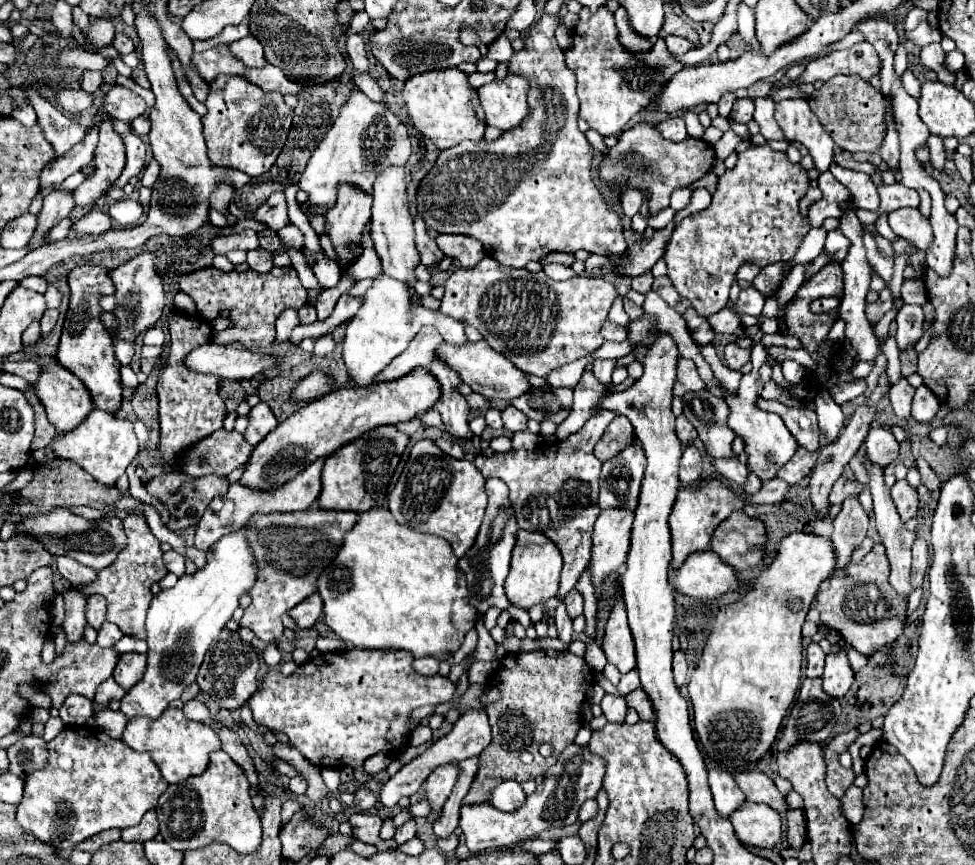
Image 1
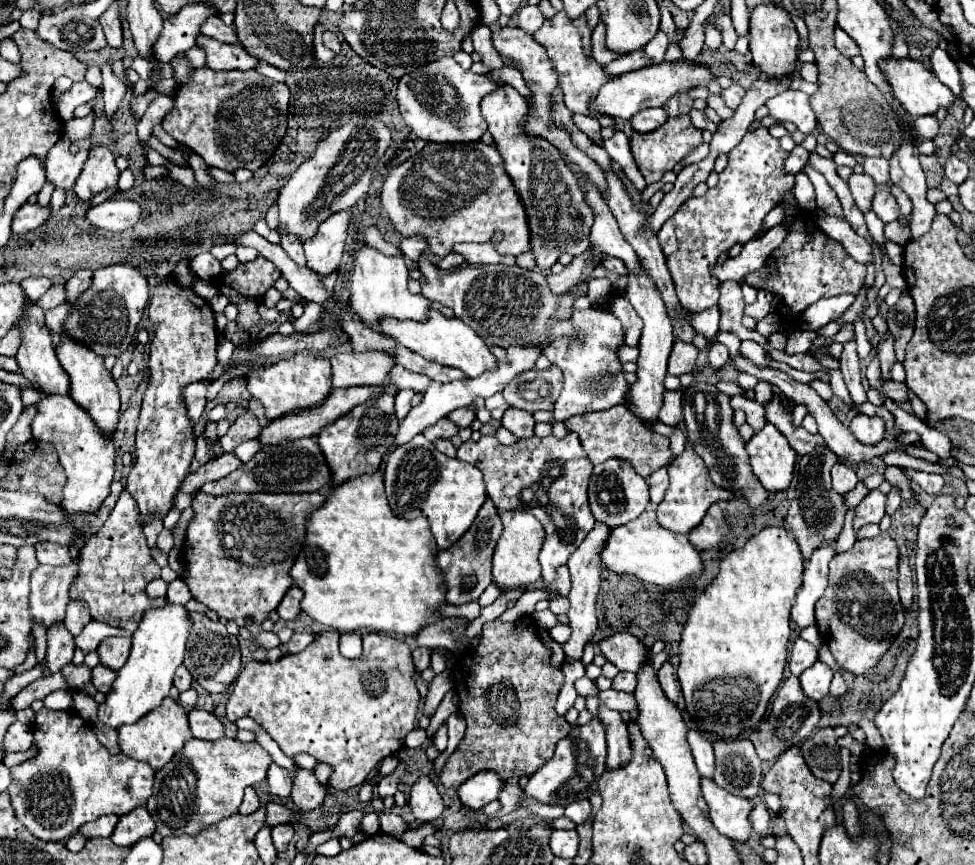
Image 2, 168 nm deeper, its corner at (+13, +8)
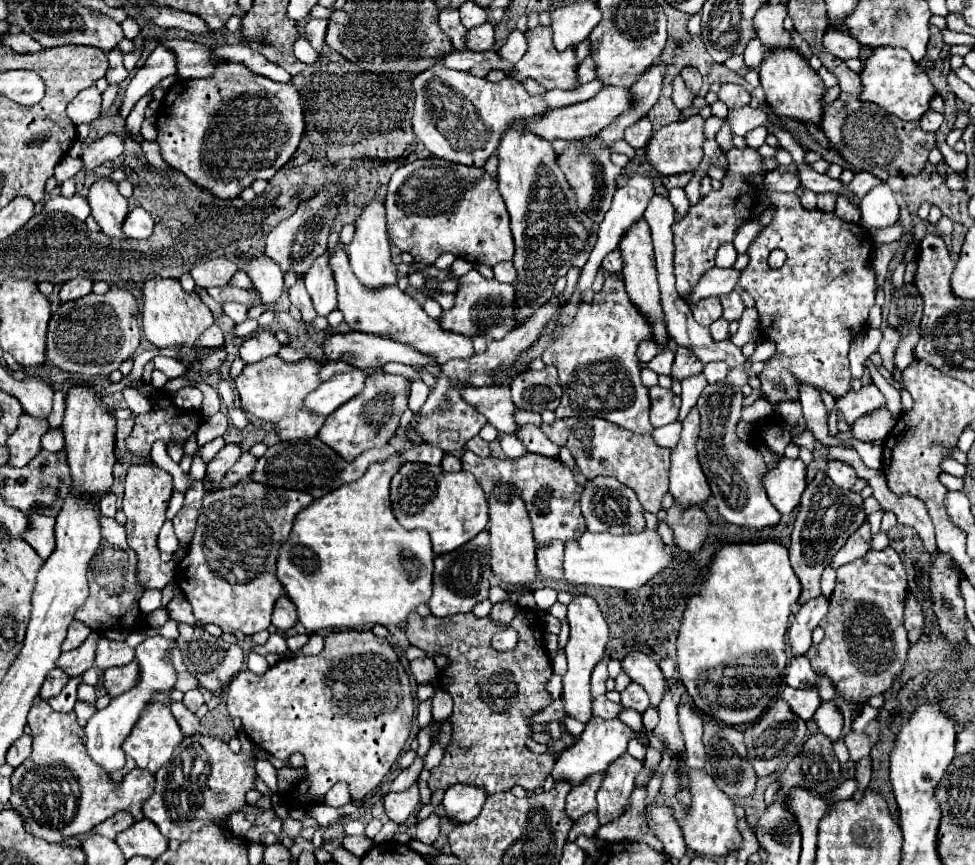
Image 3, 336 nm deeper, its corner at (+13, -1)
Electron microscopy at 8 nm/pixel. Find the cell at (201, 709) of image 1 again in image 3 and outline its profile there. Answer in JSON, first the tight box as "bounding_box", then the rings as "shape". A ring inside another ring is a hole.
{"bounding_box":[182,689,204,713],"shape":[[[192,689],[192,691],[188,691],[186,695],[184,695],[184,701],[182,701],[192,713],[196,713],[202,705],[204,705],[204,697],[202,697],[202,693],[198,691],[198,689]]]}

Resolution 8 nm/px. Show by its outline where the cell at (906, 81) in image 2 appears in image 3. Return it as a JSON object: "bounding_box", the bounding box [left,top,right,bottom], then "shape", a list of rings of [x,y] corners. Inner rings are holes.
{"bounding_box":[860,47,936,121],"shape":[[[894,47],[874,49],[872,57],[864,61],[864,71],[860,77],[864,85],[864,91],[860,93],[862,101],[876,103],[878,107],[906,121],[920,119],[930,109],[930,101],[936,95],[936,89],[930,83],[926,71],[918,63],[914,63],[910,53],[904,49],[894,49]]]}

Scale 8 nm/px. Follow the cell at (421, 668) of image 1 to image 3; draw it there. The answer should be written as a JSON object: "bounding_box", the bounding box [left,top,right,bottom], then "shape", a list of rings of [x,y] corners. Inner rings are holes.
{"bounding_box":[410,657,438,683],"shape":[[[420,657],[420,659],[410,661],[410,671],[412,671],[412,675],[416,677],[418,683],[430,683],[438,675],[438,669],[436,669],[434,661],[428,659],[428,657]]]}

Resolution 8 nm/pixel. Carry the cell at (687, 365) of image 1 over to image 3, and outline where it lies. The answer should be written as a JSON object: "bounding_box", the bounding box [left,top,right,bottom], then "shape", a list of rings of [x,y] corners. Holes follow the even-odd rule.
{"bounding_box":[672,349,702,381],"shape":[[[680,349],[676,351],[676,359],[672,363],[672,377],[682,381],[686,377],[692,377],[692,375],[698,375],[702,371],[700,367],[700,361],[696,357],[692,357],[692,353],[688,353],[688,349]]]}

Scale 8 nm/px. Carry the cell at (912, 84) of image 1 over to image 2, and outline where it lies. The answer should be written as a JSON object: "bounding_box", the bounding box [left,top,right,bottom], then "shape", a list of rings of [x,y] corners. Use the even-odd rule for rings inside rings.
{"bounding_box":[892,36,908,58],"shape":[[[894,36],[894,40],[892,40],[892,54],[896,58],[908,56],[908,42],[902,36]]]}

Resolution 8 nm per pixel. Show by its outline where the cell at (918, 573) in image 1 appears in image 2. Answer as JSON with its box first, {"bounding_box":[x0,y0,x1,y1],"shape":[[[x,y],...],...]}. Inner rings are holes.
{"bounding_box":[898,560,914,610],"shape":[[[900,560],[900,576],[898,576],[898,588],[900,588],[900,602],[904,610],[910,610],[912,598],[914,598],[914,586],[912,586],[912,572],[908,566],[908,560]]]}

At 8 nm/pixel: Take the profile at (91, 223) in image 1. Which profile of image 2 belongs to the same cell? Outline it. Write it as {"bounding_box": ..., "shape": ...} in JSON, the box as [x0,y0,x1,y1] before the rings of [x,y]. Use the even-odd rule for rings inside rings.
{"bounding_box":[86,198,142,232],"shape":[[[112,198],[112,200],[106,200],[104,204],[88,210],[86,218],[98,228],[104,228],[110,232],[122,232],[122,230],[132,228],[140,220],[140,214],[142,214],[142,210],[140,210],[138,202]]]}

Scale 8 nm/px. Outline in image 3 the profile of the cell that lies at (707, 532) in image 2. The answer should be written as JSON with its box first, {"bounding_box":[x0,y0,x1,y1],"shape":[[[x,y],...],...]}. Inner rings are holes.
{"bounding_box":[666,505,710,553],"shape":[[[672,505],[668,509],[666,523],[674,531],[674,543],[678,549],[686,553],[694,553],[702,549],[710,527],[710,519],[704,509],[700,507],[680,509],[680,505]]]}

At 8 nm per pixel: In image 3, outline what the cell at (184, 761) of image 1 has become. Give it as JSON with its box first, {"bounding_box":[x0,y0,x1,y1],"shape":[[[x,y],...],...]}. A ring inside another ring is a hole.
{"bounding_box":[122,703,184,773],"shape":[[[150,703],[150,707],[144,709],[144,713],[140,715],[138,725],[126,737],[122,749],[124,749],[126,757],[132,757],[136,761],[136,767],[156,773],[160,767],[164,767],[170,761],[172,751],[180,745],[182,739],[184,739],[184,735],[180,731],[174,715],[170,713],[170,707],[164,703]]]}

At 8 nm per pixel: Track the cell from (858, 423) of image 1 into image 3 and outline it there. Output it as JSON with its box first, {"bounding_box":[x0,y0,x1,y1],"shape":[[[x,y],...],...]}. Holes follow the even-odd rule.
{"bounding_box":[790,471,866,603],"shape":[[[818,471],[802,493],[790,541],[792,569],[802,583],[802,595],[798,603],[804,603],[820,595],[820,575],[824,567],[832,561],[834,553],[844,545],[844,541],[858,529],[858,525],[864,523],[864,519],[866,513],[862,509],[862,497],[858,493],[844,493],[842,489],[836,489],[830,477],[824,471]]]}

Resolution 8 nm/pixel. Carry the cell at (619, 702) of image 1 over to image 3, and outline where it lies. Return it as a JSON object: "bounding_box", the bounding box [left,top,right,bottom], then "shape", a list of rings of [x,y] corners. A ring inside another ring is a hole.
{"bounding_box":[598,751,642,825],"shape":[[[628,751],[610,763],[608,773],[602,779],[598,789],[598,819],[600,825],[606,825],[624,813],[624,805],[634,789],[634,781],[642,769],[642,761],[632,757]]]}

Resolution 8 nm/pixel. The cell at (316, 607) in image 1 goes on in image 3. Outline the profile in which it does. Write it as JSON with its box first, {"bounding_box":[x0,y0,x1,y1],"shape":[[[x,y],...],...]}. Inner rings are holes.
{"bounding_box":[272,595,298,631],"shape":[[[282,595],[278,601],[276,601],[276,607],[274,607],[274,615],[272,615],[272,623],[286,631],[290,627],[294,627],[294,623],[298,621],[298,611],[296,611],[296,605],[288,599],[288,595]]]}

